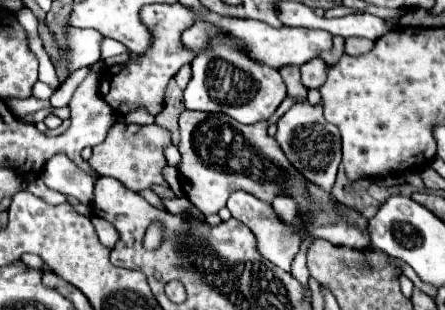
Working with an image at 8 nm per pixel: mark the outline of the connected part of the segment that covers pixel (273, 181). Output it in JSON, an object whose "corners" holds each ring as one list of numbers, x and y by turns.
{"corners":[[185,110,179,116,179,152,181,162,177,164,177,170,183,192,205,216,217,214,227,204,227,198,233,190,249,190,267,202,271,202,277,194,293,196,297,200,297,206,309,206,309,210,321,218,317,226,327,226,339,220,355,220,361,228,365,228,367,220,357,210,345,218,333,218,329,202,337,200,325,194,319,186,307,182,289,164,283,150,277,146,277,140,267,134,267,122,245,126,227,114]]}

